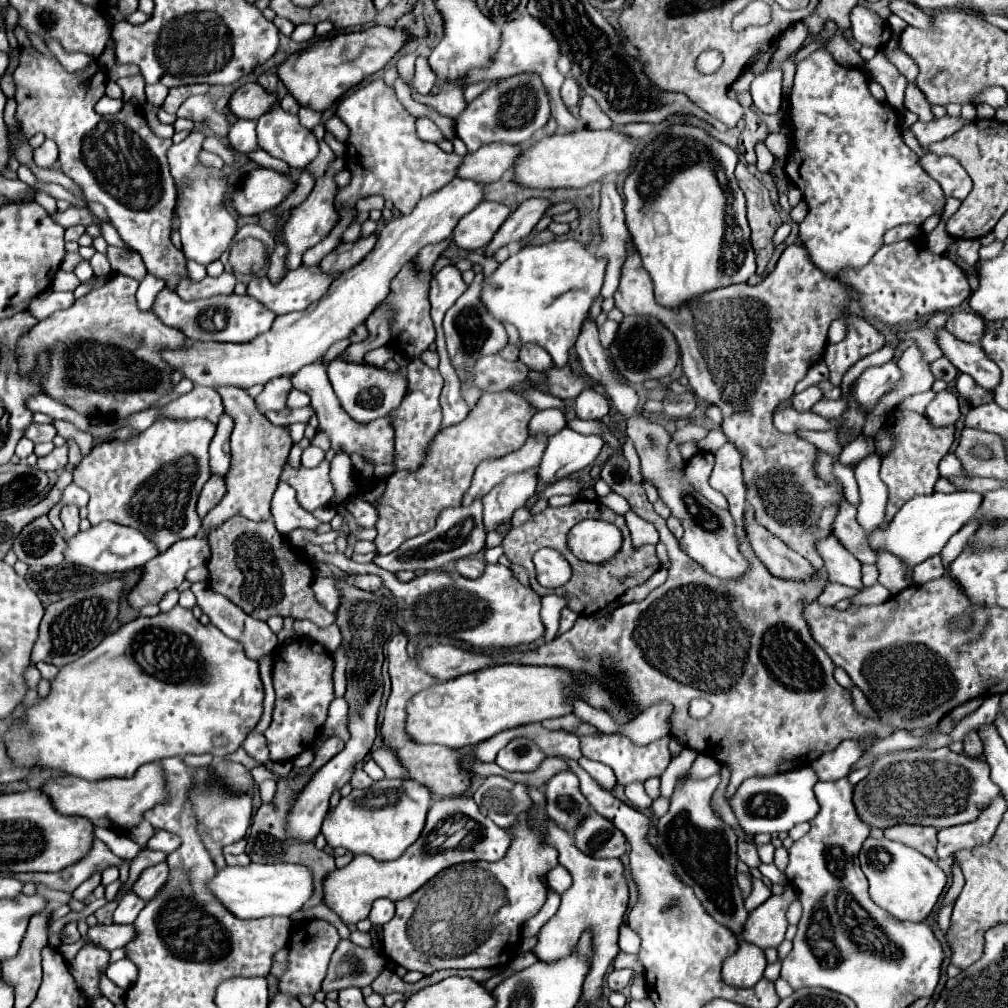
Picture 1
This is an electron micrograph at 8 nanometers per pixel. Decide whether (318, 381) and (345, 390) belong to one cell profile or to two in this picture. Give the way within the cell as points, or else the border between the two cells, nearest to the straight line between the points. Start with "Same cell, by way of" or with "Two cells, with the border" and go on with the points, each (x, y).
Two cells, with the border (326, 364), (330, 384), (346, 414), (349, 414), (359, 423), (373, 422), (378, 418), (389, 417)

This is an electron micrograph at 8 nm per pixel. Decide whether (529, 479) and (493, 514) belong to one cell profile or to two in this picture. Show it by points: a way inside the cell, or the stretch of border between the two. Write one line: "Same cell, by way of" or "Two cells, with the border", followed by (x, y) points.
Same cell, by way of (502, 514)

